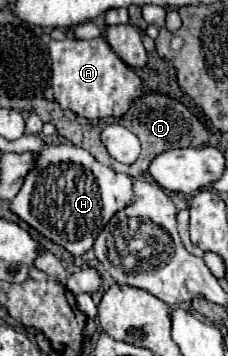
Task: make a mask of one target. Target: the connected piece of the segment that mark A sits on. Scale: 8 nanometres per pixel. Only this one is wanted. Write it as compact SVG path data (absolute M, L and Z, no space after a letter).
M102 36L92 38L92 40L72 40L72 38L66 38L62 42L52 40L48 48L50 48L50 60L52 60L52 90L62 110L70 110L88 120L110 118L110 116L120 118L128 110L128 102L132 102L132 98L144 92L140 78L112 52L112 48Z

